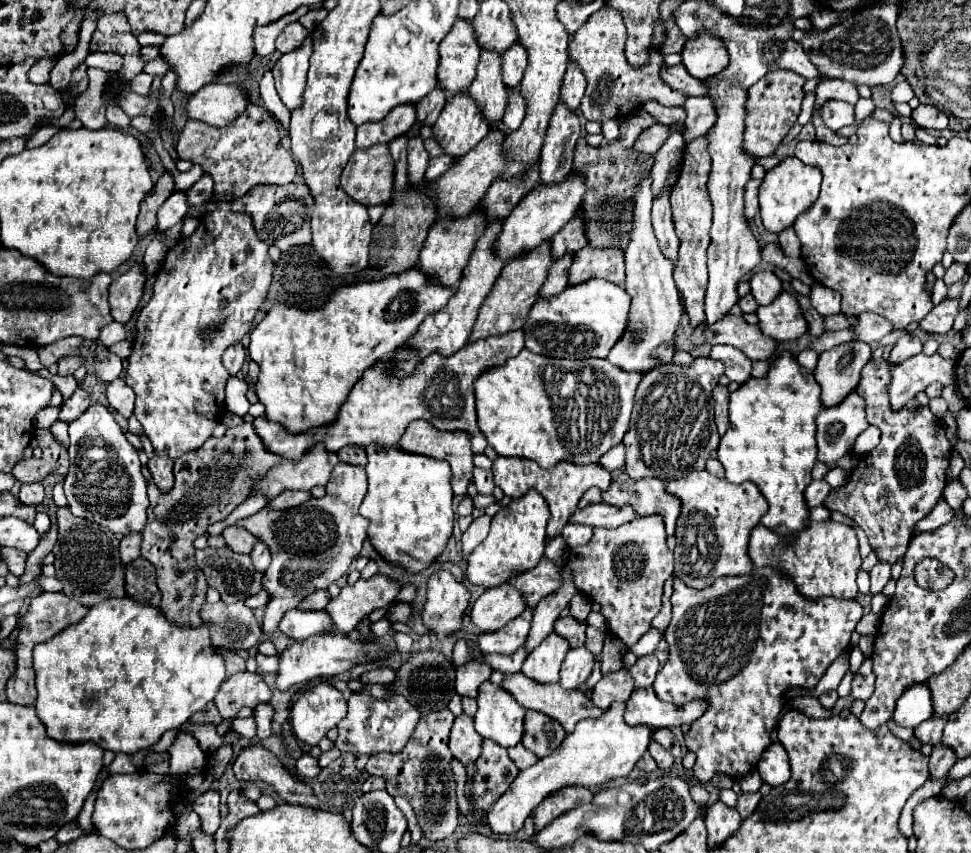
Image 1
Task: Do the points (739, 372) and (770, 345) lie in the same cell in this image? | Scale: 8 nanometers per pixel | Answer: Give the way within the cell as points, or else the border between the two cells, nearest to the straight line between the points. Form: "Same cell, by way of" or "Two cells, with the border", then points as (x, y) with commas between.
Two cells, with the border (712, 345), (734, 346), (734, 348), (738, 348), (738, 350), (741, 350), (748, 358), (750, 358), (750, 360), (753, 361)

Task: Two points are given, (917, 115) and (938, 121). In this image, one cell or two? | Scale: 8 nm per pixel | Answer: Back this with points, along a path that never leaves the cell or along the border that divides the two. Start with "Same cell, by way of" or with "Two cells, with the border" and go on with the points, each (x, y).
Same cell, by way of (938, 124)

